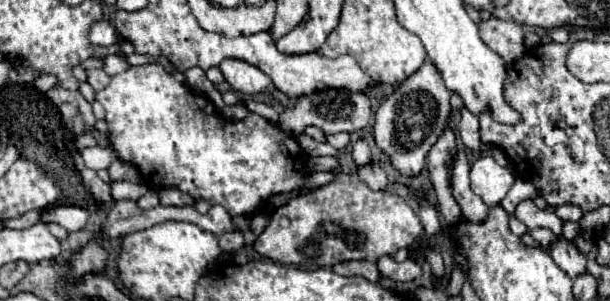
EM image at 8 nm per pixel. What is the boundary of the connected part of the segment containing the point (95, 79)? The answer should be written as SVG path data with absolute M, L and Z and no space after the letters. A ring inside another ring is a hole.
M91 69L91 71L87 71L89 73L89 79L87 79L87 83L95 89L95 91L101 91L101 89L105 89L107 85L109 85L109 81L111 81L111 77L103 71L103 69Z

